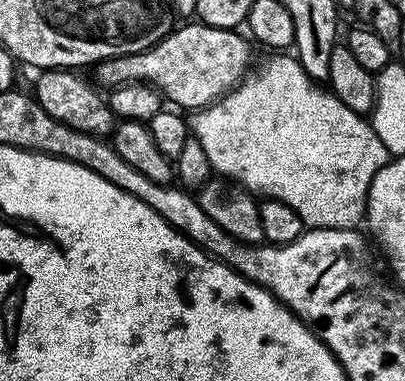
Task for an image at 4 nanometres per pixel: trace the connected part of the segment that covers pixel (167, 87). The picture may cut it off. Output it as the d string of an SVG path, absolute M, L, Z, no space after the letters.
M190 22L182 23L181 28L180 25L173 27L153 48L100 61L94 68L95 79L108 90L123 84L151 84L169 105L180 110L199 110L215 104L248 75L253 45L231 28L186 23Z

